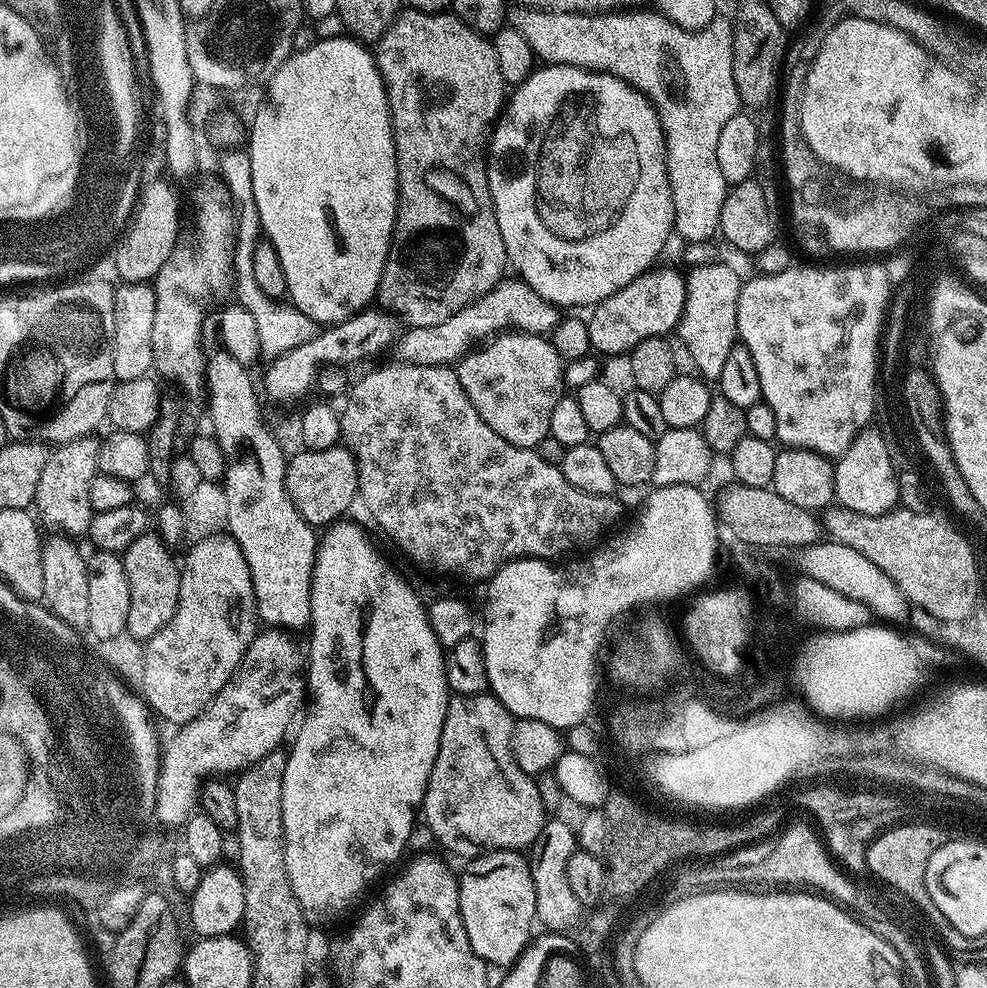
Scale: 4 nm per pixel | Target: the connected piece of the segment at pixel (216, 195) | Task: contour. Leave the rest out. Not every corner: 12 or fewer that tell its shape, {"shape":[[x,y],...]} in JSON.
{"shape":[[216,176],[154,281],[154,362],[205,391],[208,315],[234,296],[238,213]]}

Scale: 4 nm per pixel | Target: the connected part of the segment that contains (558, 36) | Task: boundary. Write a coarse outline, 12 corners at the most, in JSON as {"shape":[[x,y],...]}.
{"shape":[[512,4],[537,61],[608,72],[664,131],[674,230],[720,230],[731,15]]}

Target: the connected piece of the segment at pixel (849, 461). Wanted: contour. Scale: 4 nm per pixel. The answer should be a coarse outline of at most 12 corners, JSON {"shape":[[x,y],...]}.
{"shape":[[862,429],[835,461],[839,507],[893,511],[899,482],[885,433]]}

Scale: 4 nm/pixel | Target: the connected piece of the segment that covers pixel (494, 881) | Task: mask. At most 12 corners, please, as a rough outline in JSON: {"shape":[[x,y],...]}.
{"shape":[[519,851],[471,857],[460,913],[478,958],[507,970],[533,939]]}

